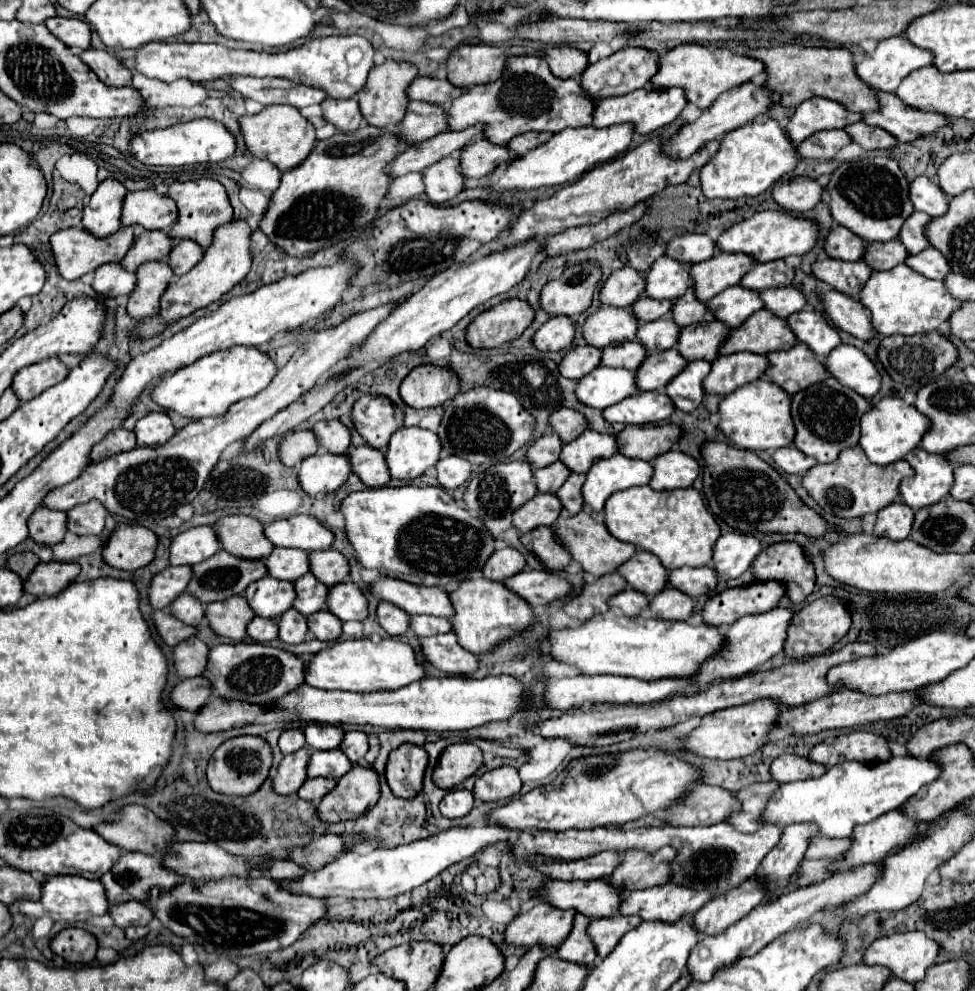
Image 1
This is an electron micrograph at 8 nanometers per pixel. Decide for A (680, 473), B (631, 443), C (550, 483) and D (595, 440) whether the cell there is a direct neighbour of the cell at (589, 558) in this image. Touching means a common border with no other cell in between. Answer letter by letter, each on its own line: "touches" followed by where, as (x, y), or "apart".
A: apart
B: apart
C: apart
D: apart

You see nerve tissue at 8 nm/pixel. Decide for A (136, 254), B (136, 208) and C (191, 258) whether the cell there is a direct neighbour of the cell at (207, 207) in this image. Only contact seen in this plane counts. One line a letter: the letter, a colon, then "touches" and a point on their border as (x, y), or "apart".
A: touches (171, 236)
B: touches (177, 210)
C: touches (192, 241)

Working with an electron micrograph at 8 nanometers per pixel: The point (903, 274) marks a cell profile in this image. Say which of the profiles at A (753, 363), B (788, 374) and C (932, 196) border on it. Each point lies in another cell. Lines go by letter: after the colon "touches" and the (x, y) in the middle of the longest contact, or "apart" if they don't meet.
A: apart
B: apart
C: apart

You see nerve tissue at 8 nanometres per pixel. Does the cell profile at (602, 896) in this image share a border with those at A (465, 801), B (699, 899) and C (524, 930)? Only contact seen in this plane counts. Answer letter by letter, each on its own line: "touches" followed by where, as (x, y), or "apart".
A: apart
B: touches (621, 903)
C: touches (556, 907)

